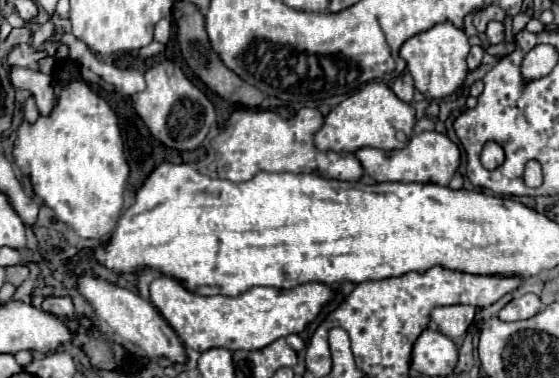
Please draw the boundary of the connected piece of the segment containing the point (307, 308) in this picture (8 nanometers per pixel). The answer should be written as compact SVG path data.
M162 275L152 281L150 301L178 333L186 347L204 353L214 347L224 347L228 351L254 351L262 349L274 339L286 337L290 333L304 331L336 295L336 289L326 283L302 283L292 289L276 287L252 287L238 297L204 297L196 295L182 285L182 281Z

